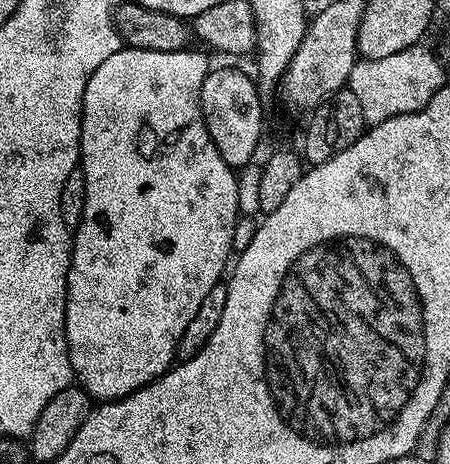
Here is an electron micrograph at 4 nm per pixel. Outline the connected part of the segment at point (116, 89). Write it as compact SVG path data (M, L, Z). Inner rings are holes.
M123 46L96 69L92 78L88 78L88 86L84 90L80 167L86 183L86 197L84 214L78 227L72 232L74 249L66 287L66 341L74 380L98 402L124 398L144 385L151 384L172 367L178 354L178 343L184 334L184 326L192 322L196 310L200 310L200 302L204 302L208 290L212 290L212 286L216 286L223 279L232 260L230 247L234 244L234 227L238 224L238 180L234 177L237 176L235 169L229 168L224 158L220 158L220 150L216 150L216 142L212 142L208 134L208 126L202 113L200 90L204 86L204 78L212 71L212 63L205 56L205 51L194 51L165 52Z

